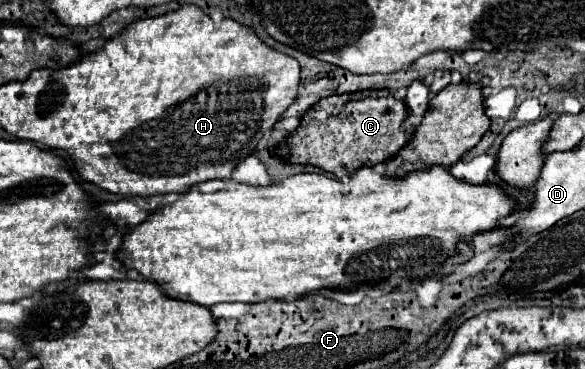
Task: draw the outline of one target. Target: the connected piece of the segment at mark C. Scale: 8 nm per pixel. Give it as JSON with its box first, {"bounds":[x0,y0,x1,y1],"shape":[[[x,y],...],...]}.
{"bounds":[276,90,414,178],"shape":[[[360,90],[316,102],[302,116],[294,134],[280,144],[280,152],[276,150],[276,154],[286,162],[312,164],[342,178],[354,174],[360,166],[388,162],[406,146],[412,134],[414,126],[408,126],[404,100],[394,98],[388,90]]]}

